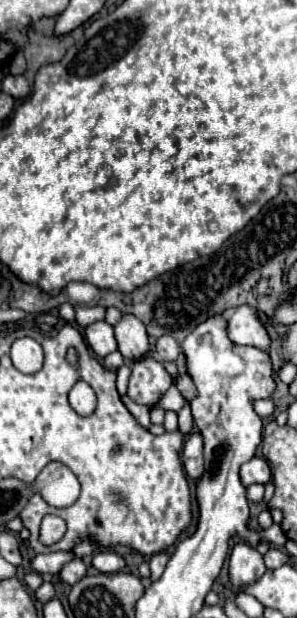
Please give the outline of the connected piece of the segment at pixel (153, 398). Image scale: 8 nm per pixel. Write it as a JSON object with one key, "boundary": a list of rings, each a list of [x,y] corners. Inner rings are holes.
{"boundary":[[[142,357],[134,361],[130,381],[128,381],[128,397],[134,403],[142,403],[146,407],[154,407],[158,399],[172,385],[172,379],[164,365],[154,357]]]}

